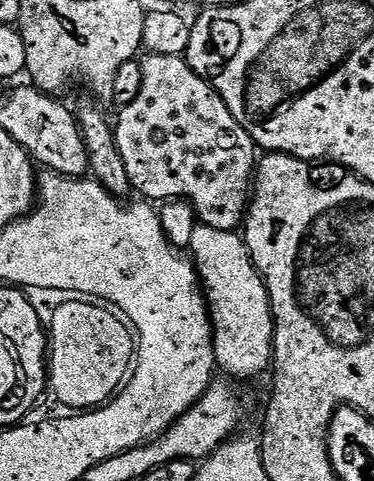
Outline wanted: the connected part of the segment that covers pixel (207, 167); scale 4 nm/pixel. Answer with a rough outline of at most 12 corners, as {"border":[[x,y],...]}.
{"border":[[145,55],[118,154],[148,202],[245,223],[258,149],[184,56]]}

